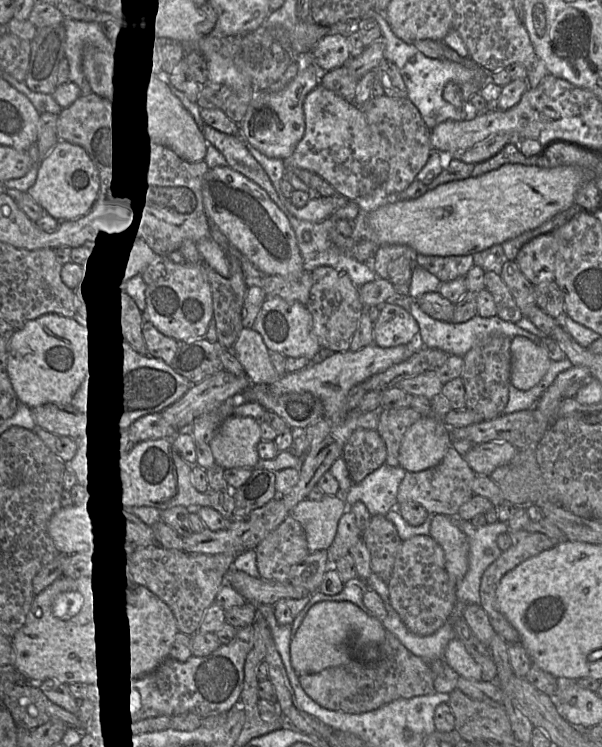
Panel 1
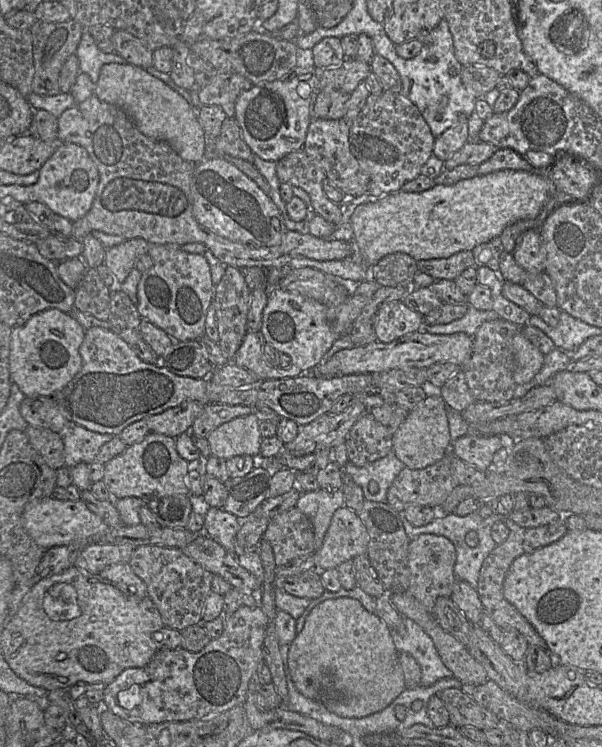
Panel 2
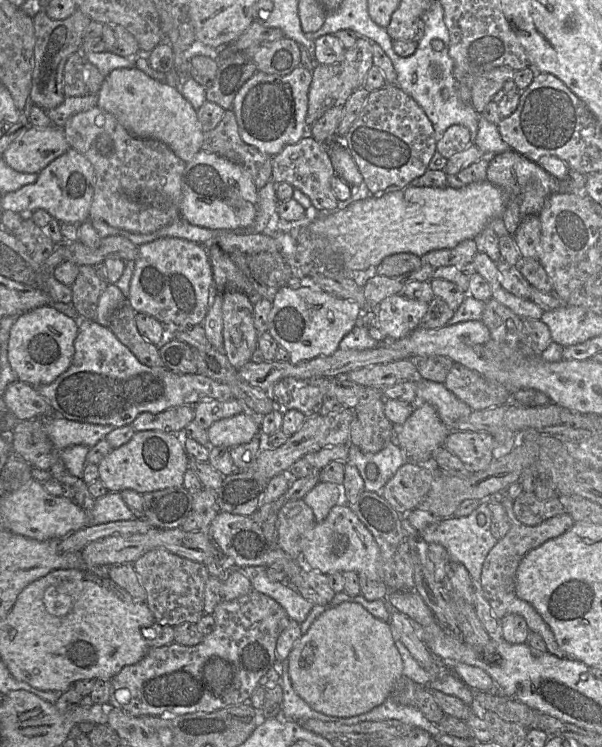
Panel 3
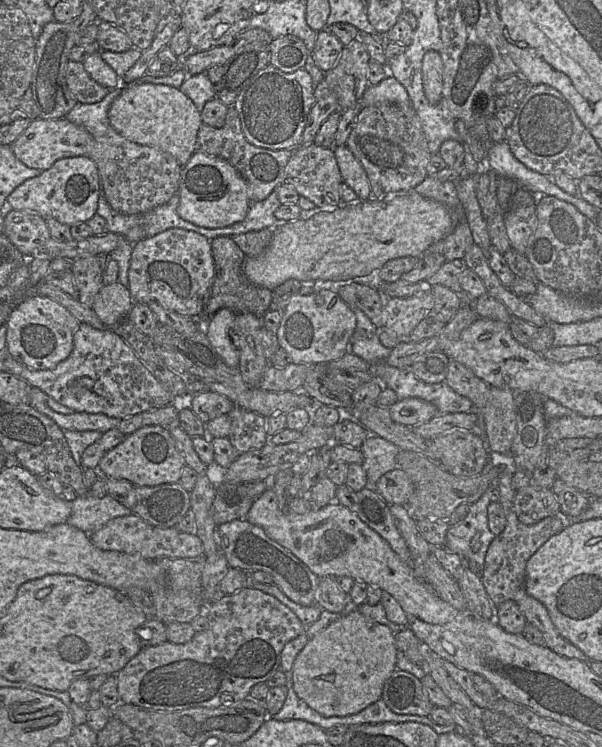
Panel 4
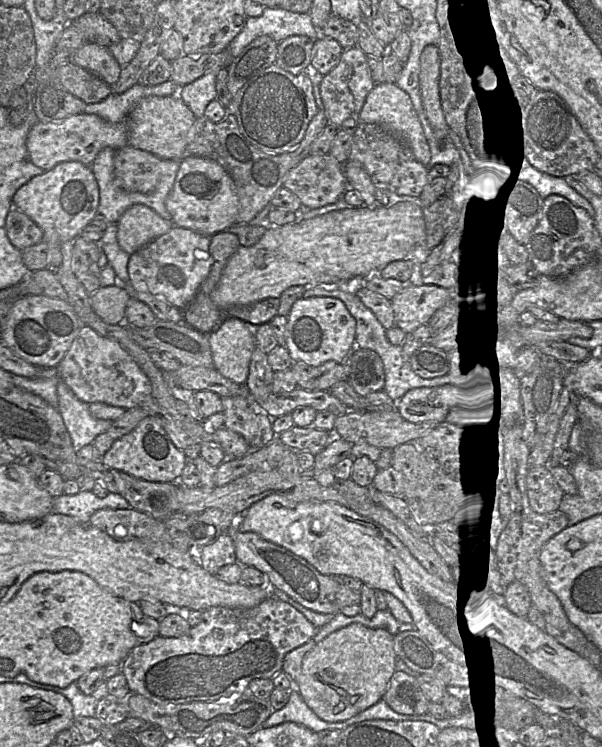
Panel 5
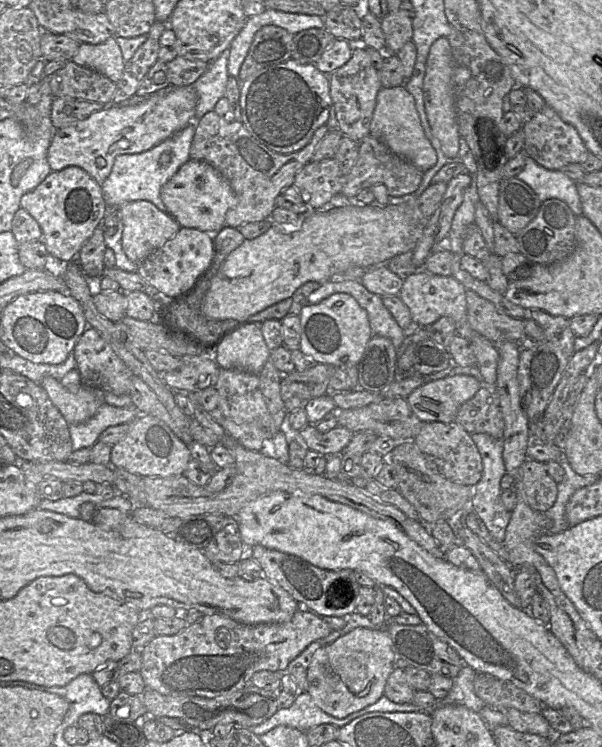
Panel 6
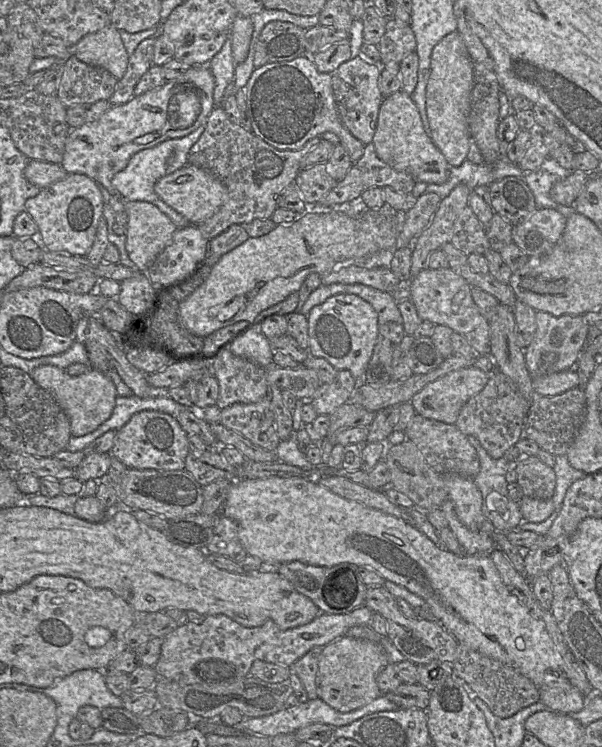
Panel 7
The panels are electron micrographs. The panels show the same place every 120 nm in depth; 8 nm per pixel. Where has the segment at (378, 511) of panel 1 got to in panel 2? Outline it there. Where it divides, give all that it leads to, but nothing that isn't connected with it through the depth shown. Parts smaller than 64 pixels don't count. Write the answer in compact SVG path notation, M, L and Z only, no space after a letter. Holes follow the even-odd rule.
M391 451L385 457L363 467L348 461L344 466L344 476L351 478L362 488L366 500L387 502L390 486L405 467L405 464Z

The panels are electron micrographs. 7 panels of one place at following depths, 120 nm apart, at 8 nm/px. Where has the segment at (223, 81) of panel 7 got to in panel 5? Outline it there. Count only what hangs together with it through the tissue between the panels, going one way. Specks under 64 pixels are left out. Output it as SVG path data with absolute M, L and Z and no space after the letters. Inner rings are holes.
M214 68L211 72L179 89L178 96L196 118L204 116L207 105L216 98L216 75L220 69Z

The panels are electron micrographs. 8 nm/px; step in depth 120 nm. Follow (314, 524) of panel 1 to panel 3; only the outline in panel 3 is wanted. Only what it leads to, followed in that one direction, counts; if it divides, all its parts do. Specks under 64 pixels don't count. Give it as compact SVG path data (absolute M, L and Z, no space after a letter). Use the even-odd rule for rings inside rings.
M319 481L302 499L313 510L316 522L320 523L343 500L342 486Z

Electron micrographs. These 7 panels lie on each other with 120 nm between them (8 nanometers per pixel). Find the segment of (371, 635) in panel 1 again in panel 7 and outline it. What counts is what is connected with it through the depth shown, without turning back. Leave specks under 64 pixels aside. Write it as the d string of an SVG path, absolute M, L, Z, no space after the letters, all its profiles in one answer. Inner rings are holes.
M343 636L327 644L322 652L317 672L318 698L341 713L358 710L381 696L376 678L380 670L388 664L387 654L379 644L365 639Z

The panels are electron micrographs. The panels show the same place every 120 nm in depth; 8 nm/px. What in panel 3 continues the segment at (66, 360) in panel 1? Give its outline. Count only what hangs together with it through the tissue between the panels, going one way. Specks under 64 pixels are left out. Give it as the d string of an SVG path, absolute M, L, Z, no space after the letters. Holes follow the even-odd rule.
M50 306L21 314L12 325L8 340L8 361L17 379L31 386L53 382L71 365L78 321Z

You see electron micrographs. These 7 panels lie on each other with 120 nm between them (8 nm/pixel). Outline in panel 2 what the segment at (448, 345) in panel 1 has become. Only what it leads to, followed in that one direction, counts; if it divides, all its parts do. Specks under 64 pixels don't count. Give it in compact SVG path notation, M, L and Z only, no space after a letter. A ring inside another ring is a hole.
M469 305L466 314L457 320L448 324L425 325L423 321L423 330L431 334L453 334L464 332L474 337L480 326L486 322L499 319L500 316L492 310L478 310Z

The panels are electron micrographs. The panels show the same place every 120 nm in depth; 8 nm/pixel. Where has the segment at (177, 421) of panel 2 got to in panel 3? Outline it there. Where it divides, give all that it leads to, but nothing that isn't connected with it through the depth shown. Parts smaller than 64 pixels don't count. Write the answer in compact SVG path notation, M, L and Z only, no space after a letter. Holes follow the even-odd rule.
M182 405L171 407L159 413L144 412L139 414L130 424L135 432L156 430L166 433L177 433L184 436L183 430L194 419L194 407Z

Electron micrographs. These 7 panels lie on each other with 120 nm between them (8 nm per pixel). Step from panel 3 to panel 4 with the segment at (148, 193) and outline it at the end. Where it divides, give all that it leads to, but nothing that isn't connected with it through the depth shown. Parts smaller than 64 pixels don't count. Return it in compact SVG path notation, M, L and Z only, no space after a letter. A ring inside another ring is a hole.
M112 127L99 138L93 138L91 151L87 153L97 166L101 189L110 207L124 215L136 215L149 212L157 206L167 203L175 193L179 194L182 167L170 154L159 149L133 143L119 135Z

